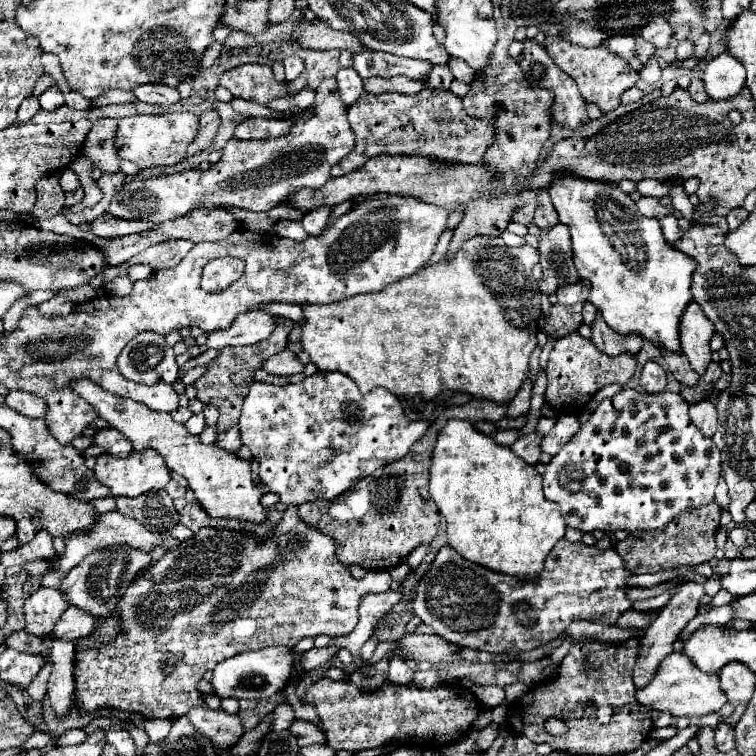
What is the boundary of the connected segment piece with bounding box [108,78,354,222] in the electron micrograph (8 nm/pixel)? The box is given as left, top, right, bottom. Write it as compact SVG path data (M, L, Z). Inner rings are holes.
M334 78L322 80L318 86L318 96L314 100L314 116L306 124L294 124L294 130L286 138L272 138L272 140L228 140L228 144L222 150L220 162L216 162L210 170L188 170L174 176L160 176L160 178L134 178L126 182L110 200L108 214L122 218L122 220L148 220L148 222L168 222L182 214L188 214L194 210L194 206L222 206L230 204L236 208L252 210L252 212L266 212L282 202L290 190L302 188L302 186L322 186L322 182L328 182L330 168L350 154L350 148L354 148L354 134L350 130L348 118L346 118L348 106L340 100L338 86Z

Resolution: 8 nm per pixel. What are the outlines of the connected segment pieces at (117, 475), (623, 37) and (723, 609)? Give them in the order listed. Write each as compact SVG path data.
M146 450L146 454L130 452L130 456L126 458L114 458L112 454L102 454L96 460L94 474L98 482L110 488L112 496L128 496L128 498L136 498L152 490L164 490L166 484L172 480L170 470L166 468L166 462L162 462L160 454L154 454L154 450Z
M618 34L618 36L612 36L610 40L606 40L604 46L606 46L610 52L614 52L614 54L626 58L626 60L630 62L630 66L632 66L636 72L640 72L642 62L634 56L636 36L638 36L638 34Z
M724 605L717 608L712 608L702 615L696 615L686 626L685 631L692 634L694 630L700 628L700 625L714 624L725 626L731 620L735 619L733 609L730 605Z

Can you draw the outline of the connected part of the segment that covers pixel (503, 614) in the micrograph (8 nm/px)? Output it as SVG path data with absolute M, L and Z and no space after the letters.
M566 542L564 546L554 548L554 552L544 564L538 584L522 582L512 576L484 570L482 566L462 558L458 552L454 552L454 548L444 546L436 554L436 560L424 574L422 582L418 584L414 612L424 624L432 626L444 640L452 644L470 646L474 650L484 650L492 654L510 650L528 652L554 640L574 620L616 624L618 616L626 610L632 610L634 606L634 602L626 598L626 592L630 588L630 576L632 572L624 566L624 560L616 550L598 550L596 546L584 546L578 542Z

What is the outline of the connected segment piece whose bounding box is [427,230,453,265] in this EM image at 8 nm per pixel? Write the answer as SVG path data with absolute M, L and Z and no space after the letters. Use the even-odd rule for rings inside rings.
M445 230L442 233L436 245L436 248L427 263L428 265L437 264L445 257L452 236L453 236L453 230Z

